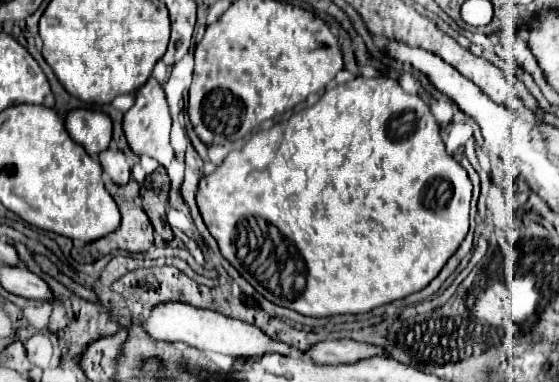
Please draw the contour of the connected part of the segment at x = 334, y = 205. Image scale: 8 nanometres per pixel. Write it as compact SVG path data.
M358 76L346 84L326 90L314 106L292 114L286 122L284 120L276 122L270 130L256 132L240 150L232 150L212 174L206 174L200 180L196 192L196 204L208 232L216 238L222 256L264 298L268 298L276 306L296 310L304 316L322 318L336 314L364 314L378 306L406 298L428 286L430 280L438 276L446 260L458 250L458 246L468 234L470 196L472 196L472 182L466 170L460 166L460 162L446 152L446 146L440 138L440 126L436 124L430 106L420 96L404 92L398 80L394 78Z

